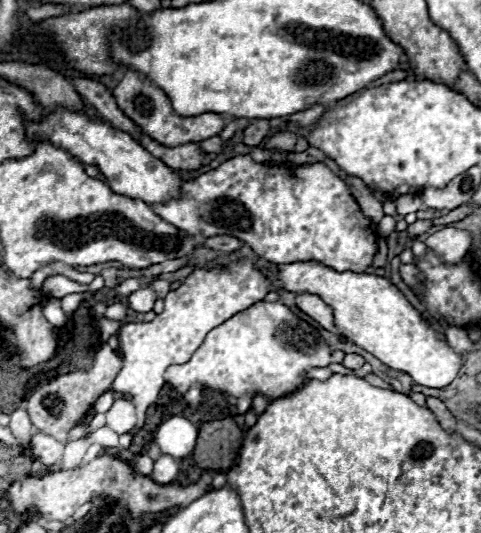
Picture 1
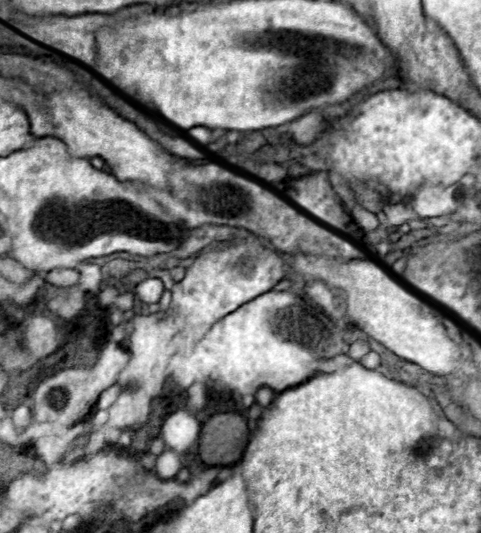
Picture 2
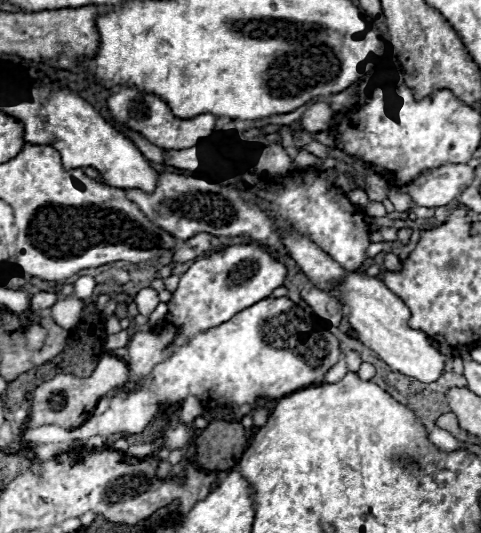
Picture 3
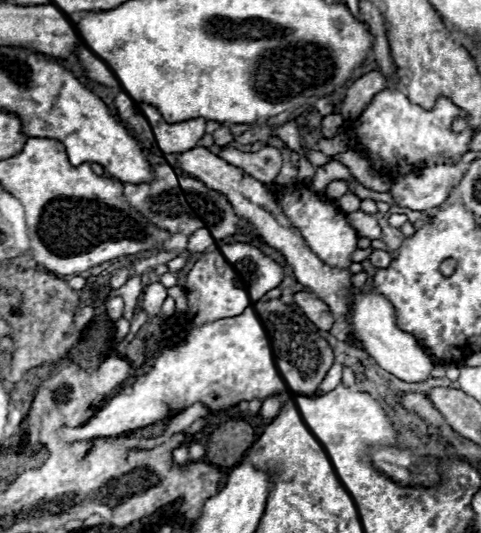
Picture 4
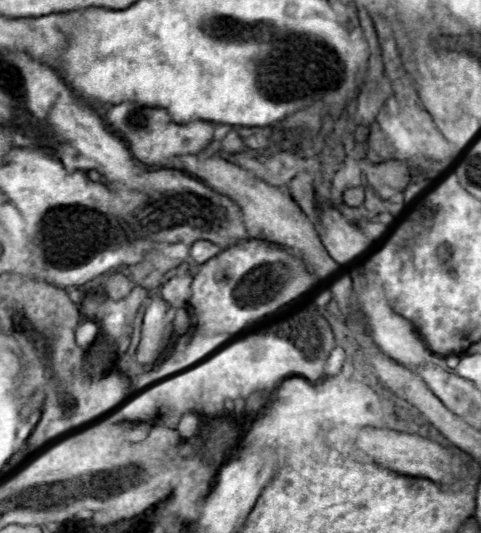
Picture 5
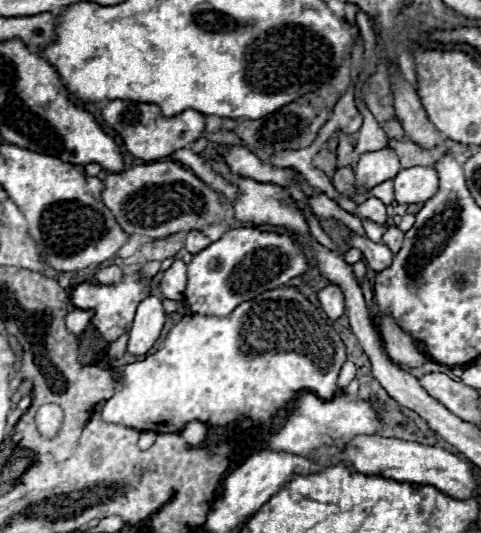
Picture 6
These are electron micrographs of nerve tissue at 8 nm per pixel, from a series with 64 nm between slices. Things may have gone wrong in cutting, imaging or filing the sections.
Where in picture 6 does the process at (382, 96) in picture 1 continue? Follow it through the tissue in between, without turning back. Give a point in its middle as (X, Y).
(394, 129)

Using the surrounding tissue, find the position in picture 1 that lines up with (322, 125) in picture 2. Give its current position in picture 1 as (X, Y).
(329, 114)

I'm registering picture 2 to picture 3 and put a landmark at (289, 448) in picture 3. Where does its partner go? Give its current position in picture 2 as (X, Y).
(293, 441)

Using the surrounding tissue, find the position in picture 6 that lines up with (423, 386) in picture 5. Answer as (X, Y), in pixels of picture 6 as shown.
(429, 394)

